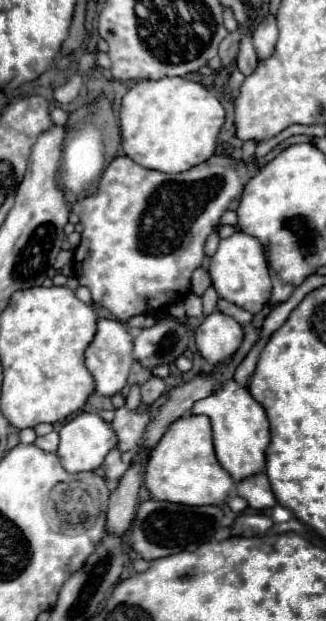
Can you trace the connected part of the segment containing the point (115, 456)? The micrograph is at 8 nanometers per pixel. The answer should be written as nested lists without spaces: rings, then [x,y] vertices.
[[[115,447],[115,449],[111,449],[109,451],[109,455],[105,457],[105,461],[103,461],[103,469],[105,469],[105,475],[107,475],[107,479],[121,479],[121,475],[125,473],[125,469],[127,469],[127,465],[121,461],[121,451]]]

